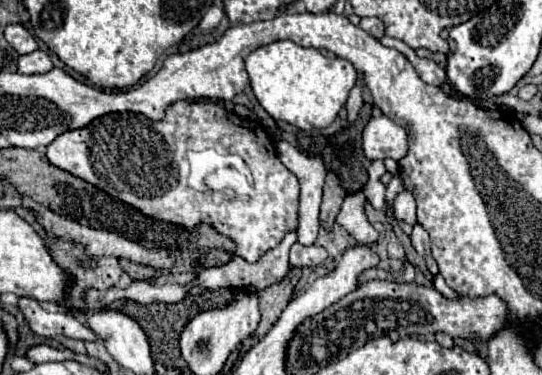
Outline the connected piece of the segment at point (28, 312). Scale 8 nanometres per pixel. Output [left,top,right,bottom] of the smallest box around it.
[19,298,95,340]

